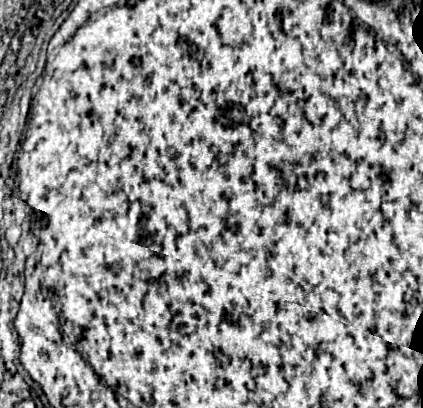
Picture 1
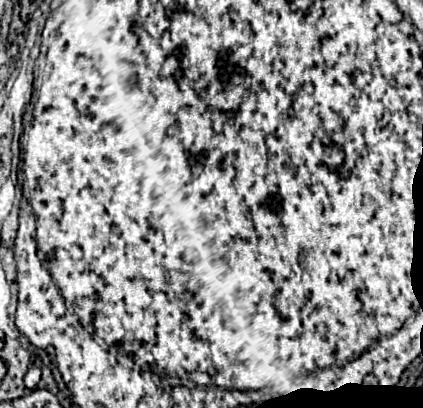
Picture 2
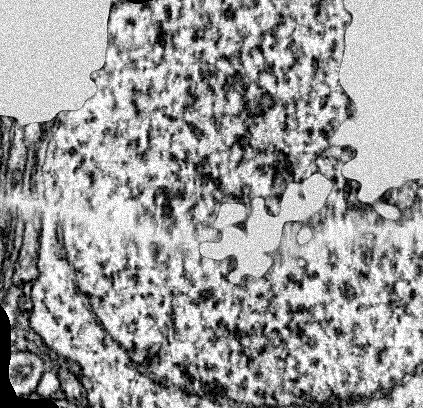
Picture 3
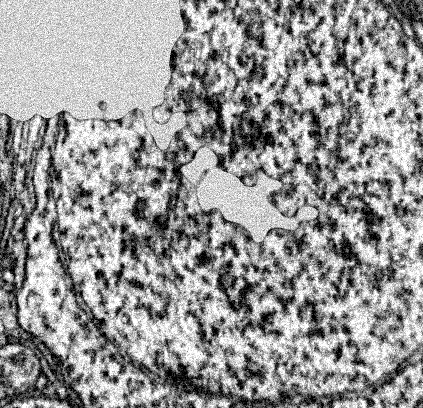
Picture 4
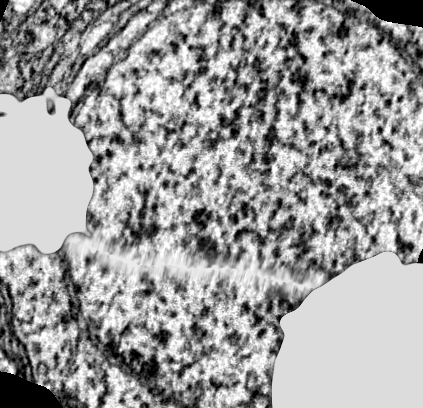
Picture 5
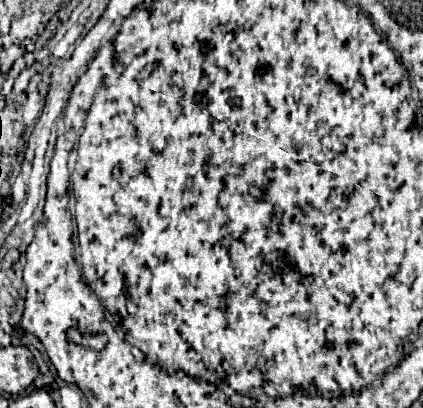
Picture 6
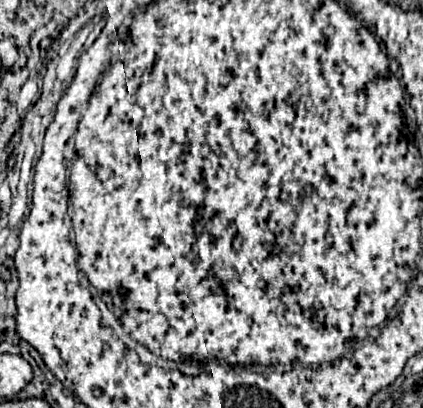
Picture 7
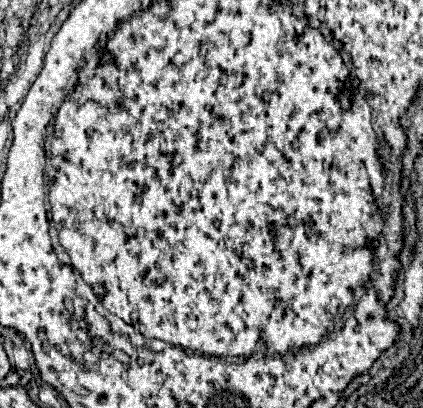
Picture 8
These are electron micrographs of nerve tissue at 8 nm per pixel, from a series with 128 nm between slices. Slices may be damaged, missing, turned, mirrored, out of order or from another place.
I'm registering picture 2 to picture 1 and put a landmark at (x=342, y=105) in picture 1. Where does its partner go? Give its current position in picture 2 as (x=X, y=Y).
(x=338, y=49)

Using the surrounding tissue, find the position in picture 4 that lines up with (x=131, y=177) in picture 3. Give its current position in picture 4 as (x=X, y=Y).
(x=138, y=177)

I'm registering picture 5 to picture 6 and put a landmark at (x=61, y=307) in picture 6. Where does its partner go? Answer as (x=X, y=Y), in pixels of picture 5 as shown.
(x=33, y=260)

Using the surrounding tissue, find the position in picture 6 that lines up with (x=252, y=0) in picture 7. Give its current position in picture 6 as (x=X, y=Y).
(x=254, y=10)

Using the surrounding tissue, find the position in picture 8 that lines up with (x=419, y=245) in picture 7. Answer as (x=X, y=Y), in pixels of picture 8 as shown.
(x=399, y=243)

